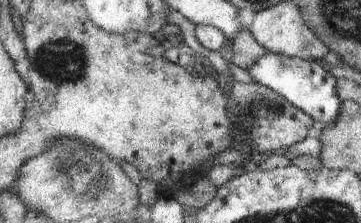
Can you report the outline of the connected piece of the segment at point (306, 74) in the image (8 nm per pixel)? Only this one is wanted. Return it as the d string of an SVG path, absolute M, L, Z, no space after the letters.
M269 52L248 73L258 84L272 89L312 120L320 121L324 126L332 126L341 116L343 102L336 94L337 79L317 62L303 61L299 58L290 58Z

